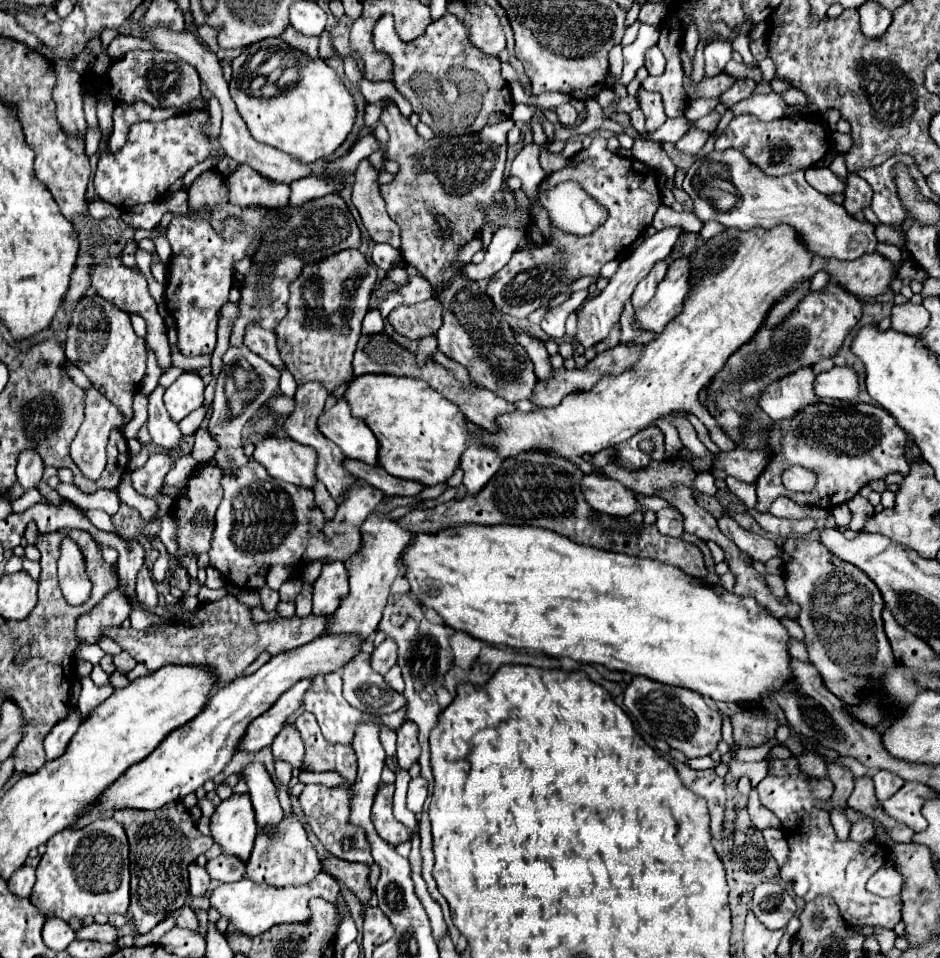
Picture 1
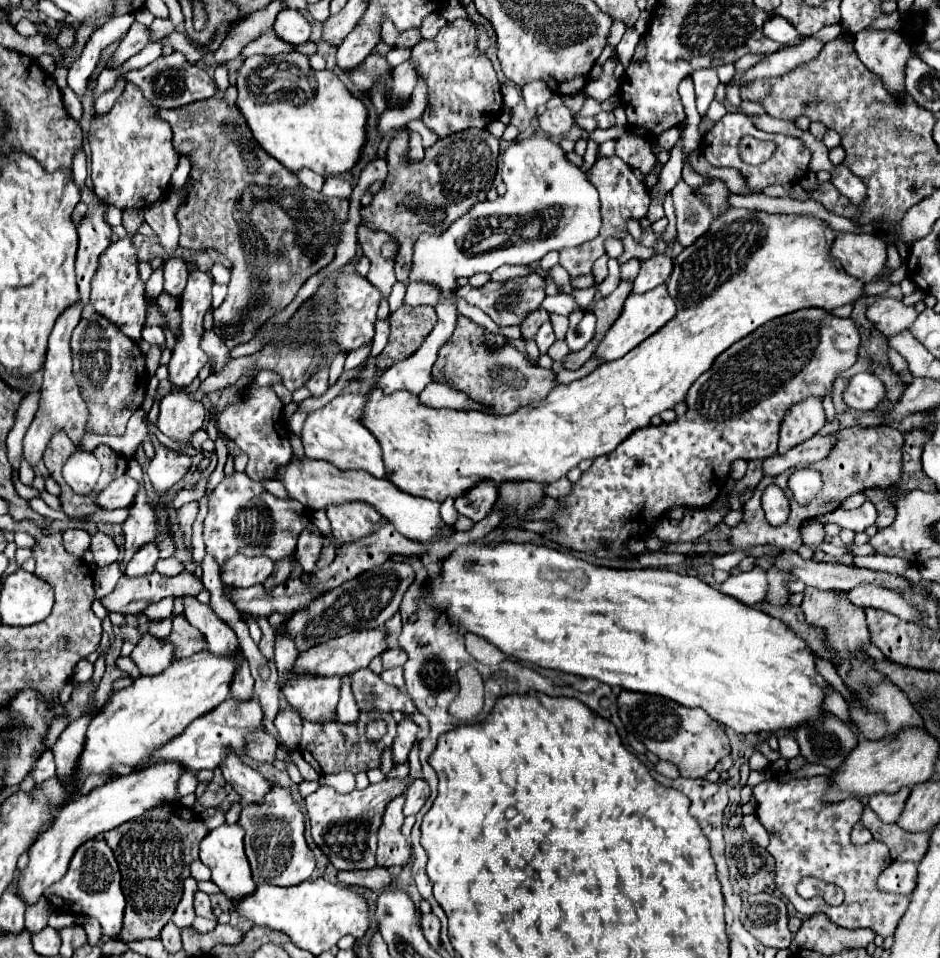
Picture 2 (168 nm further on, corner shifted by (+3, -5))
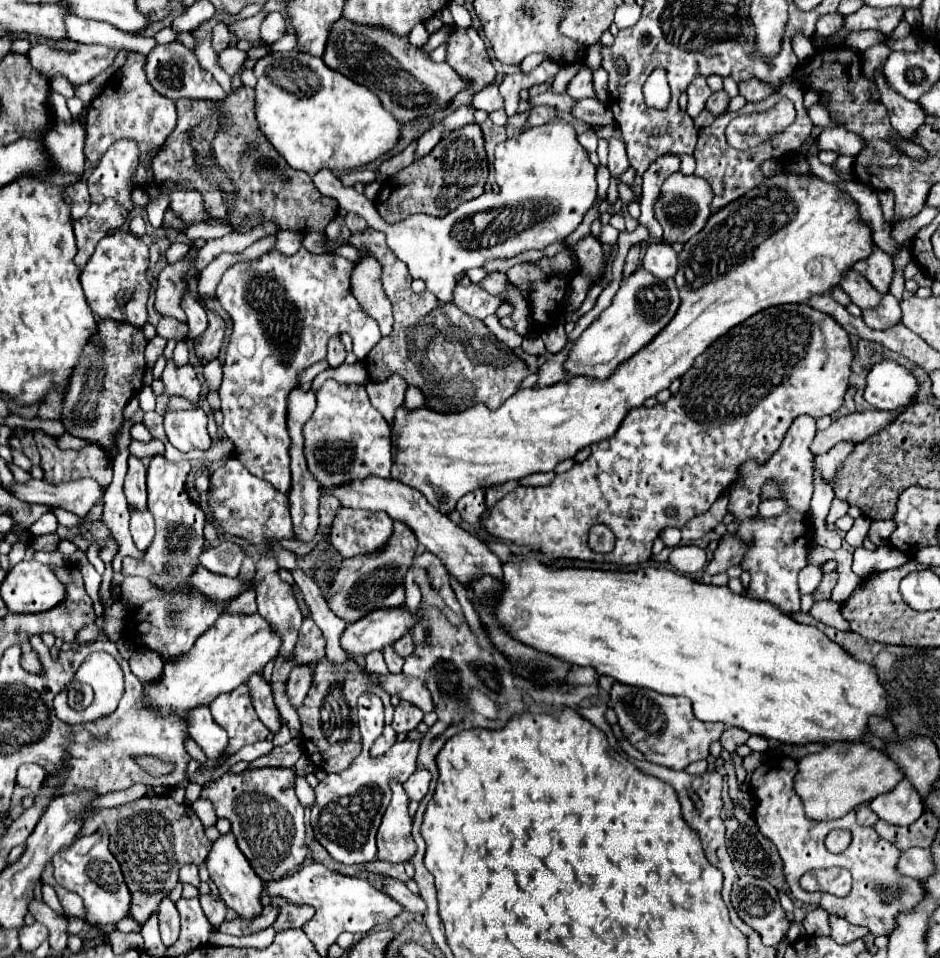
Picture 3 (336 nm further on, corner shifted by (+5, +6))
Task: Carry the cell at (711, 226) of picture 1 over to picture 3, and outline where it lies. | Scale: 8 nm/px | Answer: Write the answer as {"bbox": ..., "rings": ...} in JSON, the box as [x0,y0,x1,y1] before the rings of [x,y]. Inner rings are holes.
{"bbox":[655,172,713,246],"rings":[[[675,172],[675,174],[671,174],[671,178],[665,178],[659,200],[655,202],[655,218],[663,226],[663,242],[669,246],[675,242],[685,244],[691,236],[695,236],[699,230],[703,230],[703,226],[707,224],[707,218],[711,216],[711,212],[709,212],[711,198],[713,198],[711,186],[707,186],[707,180],[703,180],[695,174],[683,176],[681,172]]]}

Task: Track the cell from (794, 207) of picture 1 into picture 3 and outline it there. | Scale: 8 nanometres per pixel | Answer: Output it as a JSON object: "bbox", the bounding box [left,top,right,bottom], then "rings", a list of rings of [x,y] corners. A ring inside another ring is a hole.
{"bbox":[853,248,893,294],"rings":[[[873,248],[873,254],[865,260],[855,262],[853,270],[863,274],[877,292],[881,292],[881,294],[889,292],[891,280],[893,280],[893,260],[887,258],[887,254],[883,254],[883,250]]]}

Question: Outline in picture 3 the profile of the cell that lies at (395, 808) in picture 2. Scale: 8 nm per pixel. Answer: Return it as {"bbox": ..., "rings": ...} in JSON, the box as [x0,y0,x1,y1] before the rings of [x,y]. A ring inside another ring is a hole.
{"bbox":[377,780,417,862],"rings":[[[391,780],[389,786],[393,798],[377,832],[377,858],[387,862],[407,862],[417,850],[417,844],[411,836],[413,818],[407,812],[409,798],[397,780]]]}

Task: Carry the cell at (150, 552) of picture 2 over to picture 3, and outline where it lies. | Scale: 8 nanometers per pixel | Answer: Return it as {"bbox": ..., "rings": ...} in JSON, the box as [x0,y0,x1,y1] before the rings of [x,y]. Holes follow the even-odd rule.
{"bbox":[129,508,155,552],"rings":[[[129,508],[129,512],[131,512],[131,534],[133,534],[133,542],[143,552],[143,550],[147,550],[147,546],[153,540],[153,534],[155,534],[153,516],[151,516],[149,510]]]}

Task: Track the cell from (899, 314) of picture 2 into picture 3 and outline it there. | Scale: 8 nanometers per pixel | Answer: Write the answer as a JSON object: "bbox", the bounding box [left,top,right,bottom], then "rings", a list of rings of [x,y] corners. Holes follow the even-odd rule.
{"bbox":[839,268,881,310],"rings":[[[849,268],[843,274],[839,286],[843,290],[847,290],[851,302],[857,304],[861,310],[863,308],[875,308],[881,302],[881,294],[859,272],[855,272],[853,268]]]}

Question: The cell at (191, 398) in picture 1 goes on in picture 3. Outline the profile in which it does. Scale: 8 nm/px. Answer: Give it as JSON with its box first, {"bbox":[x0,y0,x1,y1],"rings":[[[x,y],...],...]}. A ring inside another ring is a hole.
{"bbox":[165,410,211,450],"rings":[[[199,410],[165,412],[165,434],[169,442],[181,450],[209,450],[211,436],[207,432],[207,414]]]}

